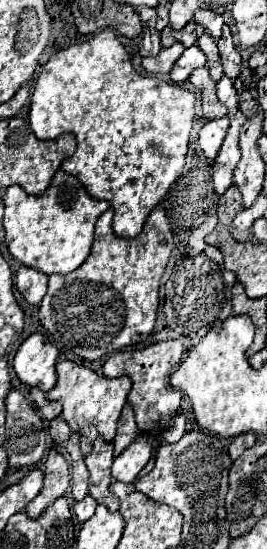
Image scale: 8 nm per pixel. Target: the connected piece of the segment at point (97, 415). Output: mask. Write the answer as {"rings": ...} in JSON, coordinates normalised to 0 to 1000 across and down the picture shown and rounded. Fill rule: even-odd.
{"rings":[[[221,656],[213,659],[213,699],[199,710],[169,718],[169,725],[221,729],[236,736],[228,758],[258,772],[266,787],[288,787],[303,794],[303,823],[311,831],[326,831],[333,820],[348,816],[356,798],[386,798],[393,805],[423,801],[446,750],[476,736],[483,710],[491,710],[483,689],[393,689],[393,685],[356,681],[341,670],[296,667],[258,656]]]}

